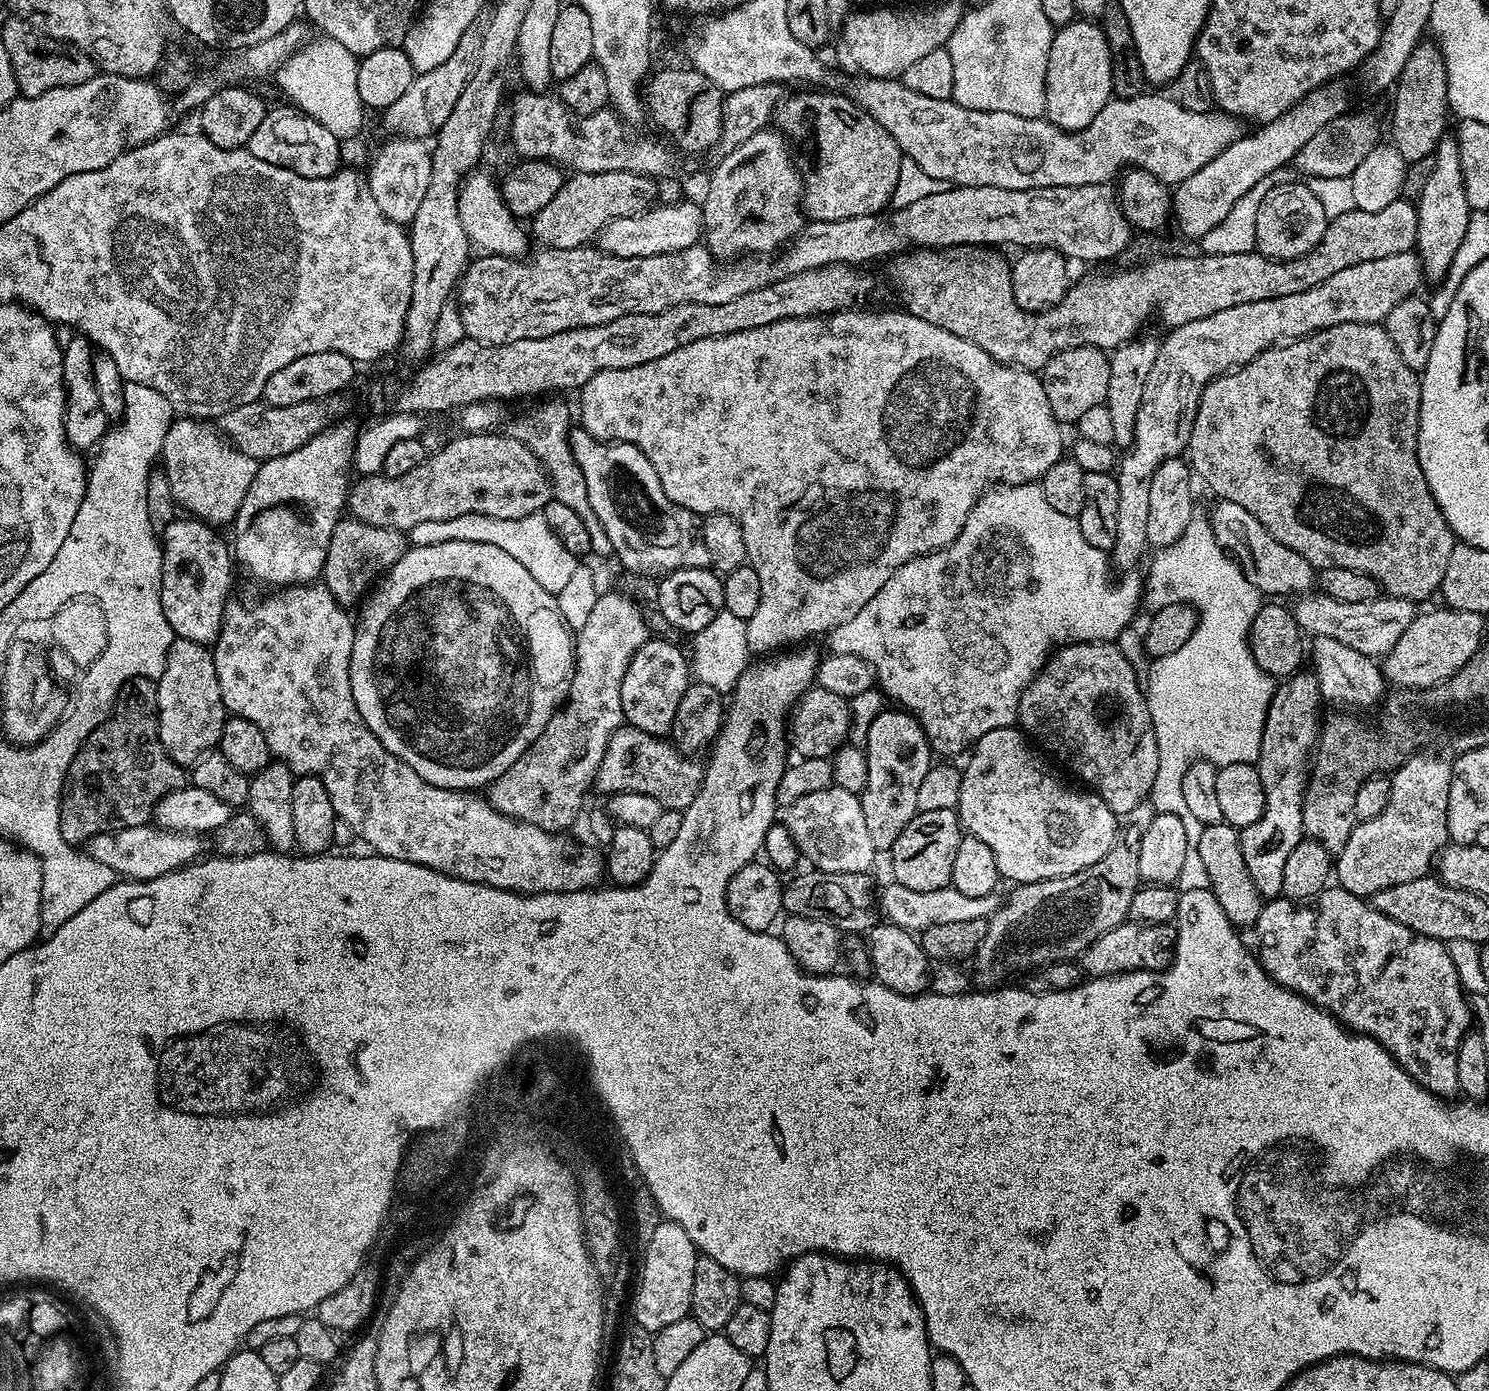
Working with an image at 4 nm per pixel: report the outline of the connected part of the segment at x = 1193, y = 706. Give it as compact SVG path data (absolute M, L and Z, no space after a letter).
M1194 518L1174 543L1155 554L1157 556L1148 568L1148 577L1145 575L1142 580L1143 607L1155 610L1171 604L1191 604L1198 613L1190 642L1174 650L1174 654L1152 660L1146 675L1148 709L1158 742L1158 774L1154 774L1150 803L1157 812L1182 818L1182 826L1186 826L1186 862L1175 882L1175 887L1183 893L1208 887L1208 879L1206 866L1202 866L1202 858L1198 858L1198 838L1202 838L1204 825L1192 817L1186 806L1182 795L1182 778L1195 760L1208 760L1214 765L1223 766L1233 763L1234 758L1255 758L1260 755L1262 730L1272 701L1274 680L1259 668L1258 662L1254 662L1254 654L1248 645L1250 626L1254 622L1254 614L1258 614L1260 609L1262 593L1244 577L1239 563L1216 541L1211 523L1207 519Z

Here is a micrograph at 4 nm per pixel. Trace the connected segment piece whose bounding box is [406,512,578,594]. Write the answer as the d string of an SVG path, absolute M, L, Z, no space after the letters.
M535 512L526 518L490 518L482 514L462 514L458 518L450 518L446 522L421 522L406 534L407 539L415 546L438 546L438 542L484 542L490 546L498 546L498 550L506 550L510 558L515 558L530 570L530 575L542 590L557 594L566 582L573 577L578 565L578 557L570 554L562 542L546 526L543 514Z

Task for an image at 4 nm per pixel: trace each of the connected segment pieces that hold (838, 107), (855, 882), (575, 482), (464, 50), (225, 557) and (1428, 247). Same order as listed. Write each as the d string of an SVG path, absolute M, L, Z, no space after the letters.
M804 90L797 96L789 95L777 107L774 113L774 124L777 129L813 128L816 133L812 140L816 143L816 161L802 176L802 211L809 221L821 220L834 222L842 218L858 218L859 216L874 216L883 213L892 203L894 186L898 186L898 170L902 153L898 142L866 114L847 95L835 96L832 90Z
M809 869L798 875L791 883L788 882L783 892L783 911L787 915L818 918L820 920L839 920L838 924L843 933L867 933L880 922L880 911L876 885L871 873L834 874L820 869Z
M552 398L549 404L540 404L533 412L525 414L521 420L516 420L510 428L510 435L518 438L538 458L538 462L548 473L548 481L552 484L552 495L558 502L570 506L582 522L586 522L586 530L590 530L590 546L595 555L613 555L610 538L606 538L606 530L598 520L598 515L594 514L594 509L590 506L589 492L586 491L586 481L583 478L582 469L575 461L572 447L568 441L570 435L570 423L568 424L568 408L563 404L563 399Z
M479 23L470 25L458 38L458 46L454 46L454 54L442 62L442 66L434 66L434 70L421 72L410 82L402 94L389 108L383 109L384 128L396 138L428 138L440 131L441 126L450 118L450 110L454 110L454 102L462 98L462 90L466 90L466 82L474 74L478 66L478 54L482 54L483 27Z
M195 518L184 519L188 520L172 520L162 535L162 614L170 622L173 637L212 646L230 599L234 556L229 541L227 544L213 525Z
M1444 135L1438 142L1432 157L1434 158L1434 171L1426 181L1426 187L1422 190L1419 200L1415 201L1416 213L1418 214L1418 234L1416 235L1414 251L1420 257L1420 270L1423 279L1440 282L1448 275L1450 266L1454 262L1454 254L1458 254L1458 246L1462 246L1462 237L1466 235L1466 226L1473 210L1466 202L1466 186L1462 178L1461 155L1458 154L1458 142L1455 135Z

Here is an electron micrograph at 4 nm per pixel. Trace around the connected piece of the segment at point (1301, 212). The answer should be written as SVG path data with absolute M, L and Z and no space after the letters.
M1293 182L1279 184L1262 198L1258 206L1258 214L1254 221L1254 248L1261 256L1269 256L1271 260L1293 260L1313 252L1324 240L1329 217L1322 210L1322 202L1314 198L1307 183Z

